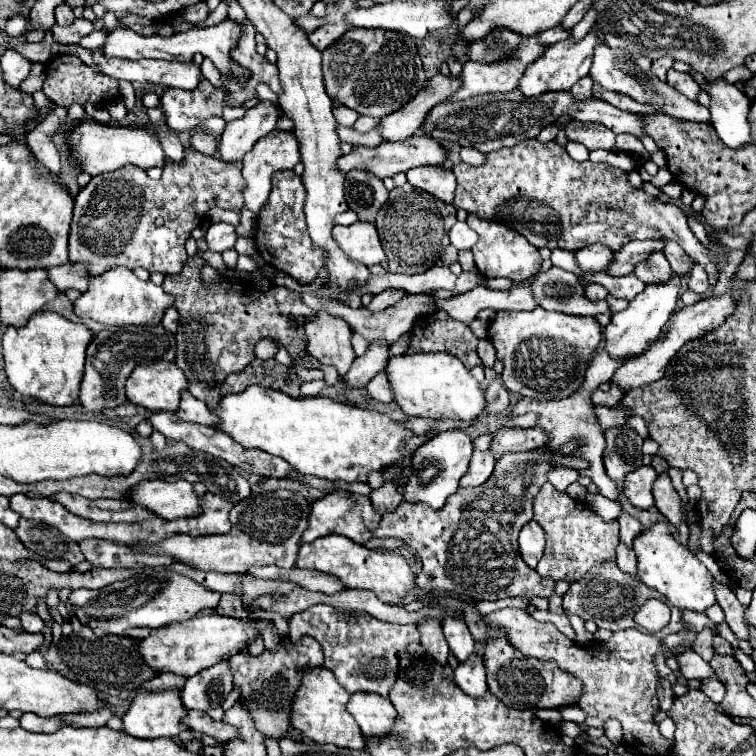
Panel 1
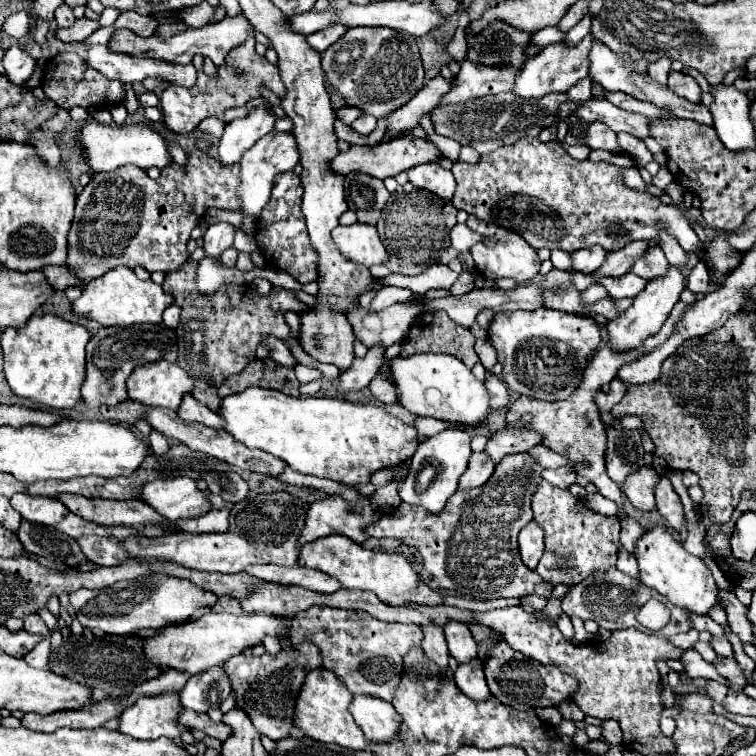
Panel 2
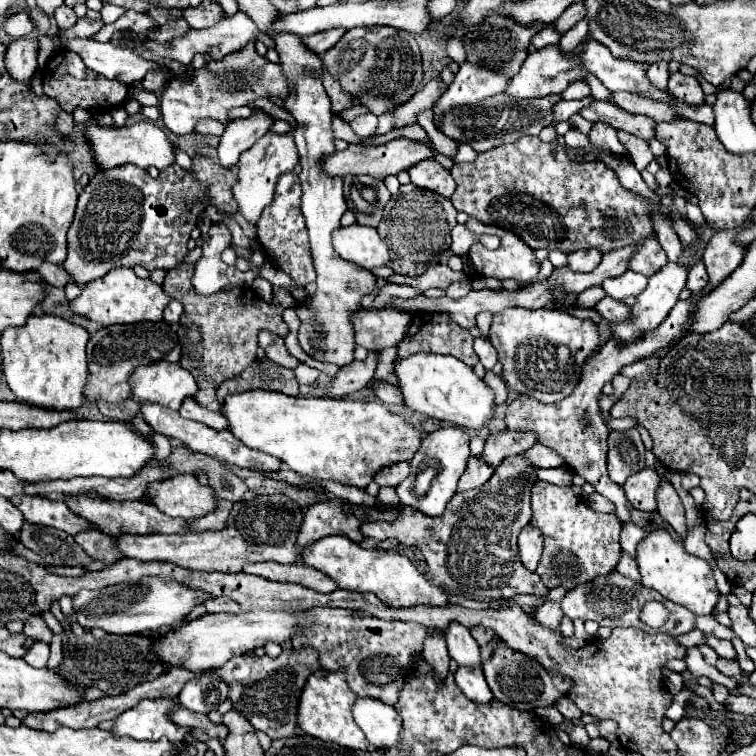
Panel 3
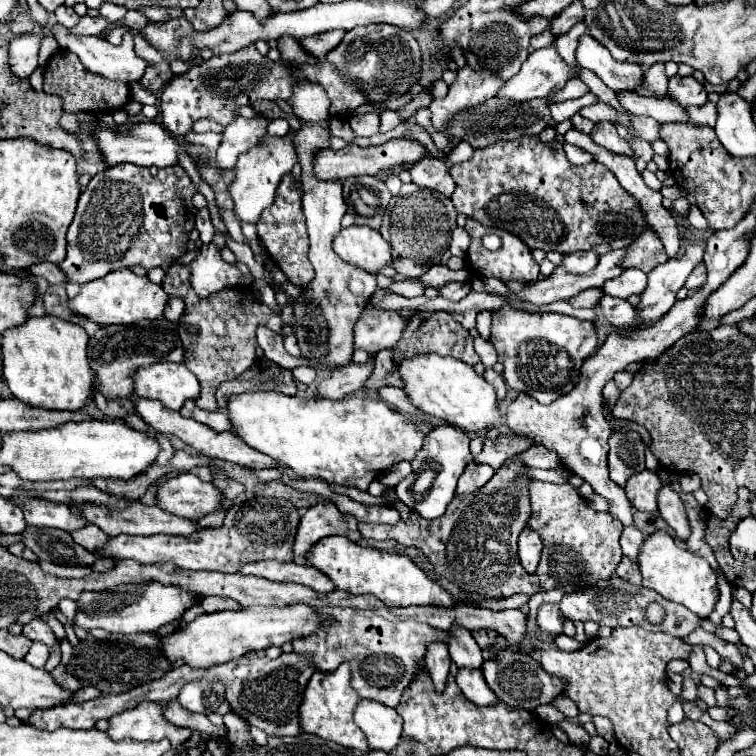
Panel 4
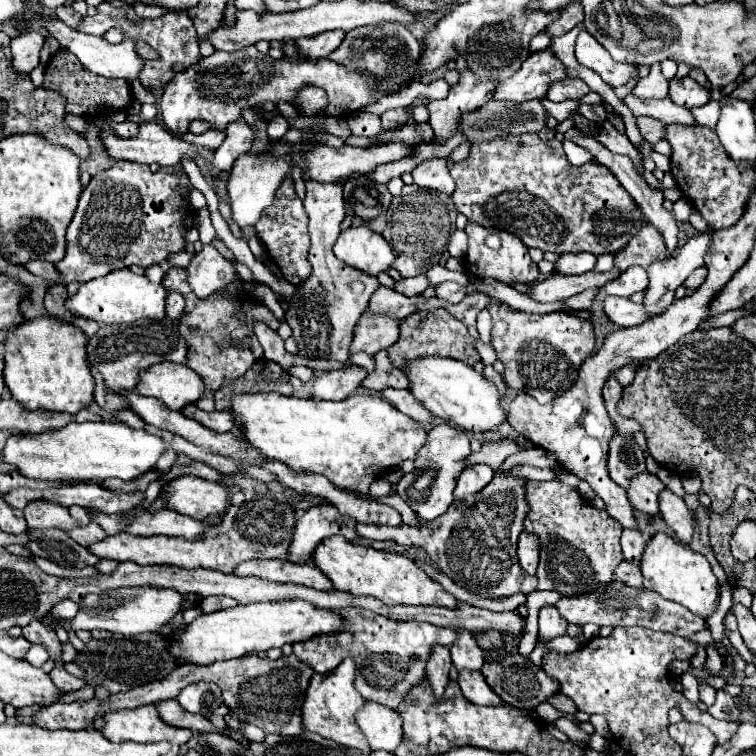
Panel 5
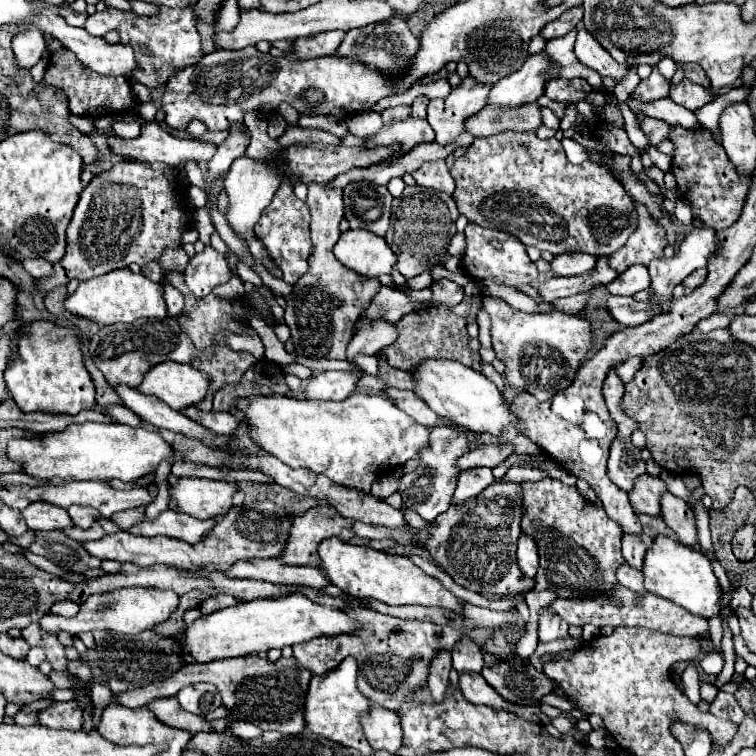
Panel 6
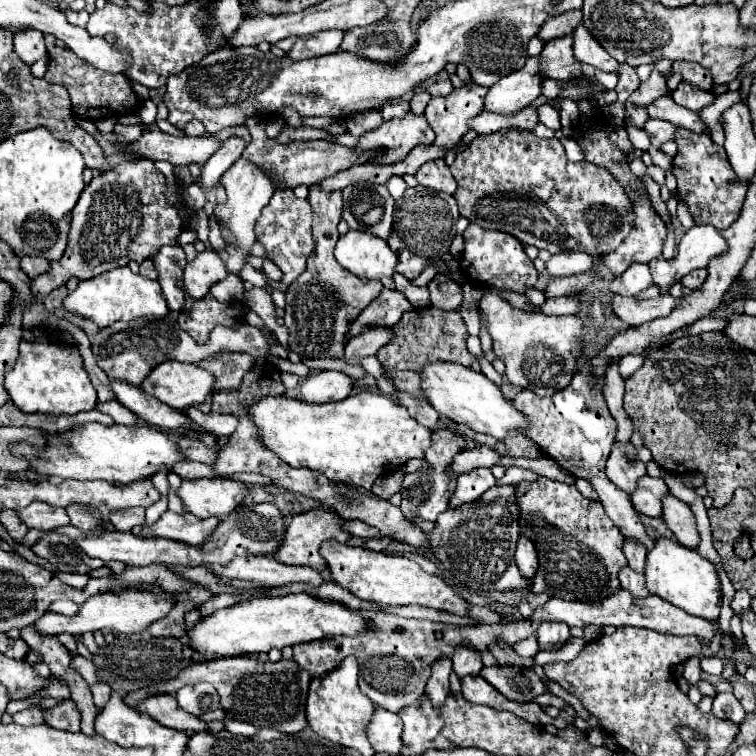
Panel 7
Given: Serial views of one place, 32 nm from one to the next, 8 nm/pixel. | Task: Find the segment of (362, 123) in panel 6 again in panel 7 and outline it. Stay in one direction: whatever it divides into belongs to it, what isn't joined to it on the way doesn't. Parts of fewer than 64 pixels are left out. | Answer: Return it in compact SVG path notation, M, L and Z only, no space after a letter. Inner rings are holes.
M372 110L372 112L358 112L356 116L348 118L346 126L348 126L348 132L352 136L360 137L360 134L372 130L372 128L378 128L382 124L382 116L378 110Z

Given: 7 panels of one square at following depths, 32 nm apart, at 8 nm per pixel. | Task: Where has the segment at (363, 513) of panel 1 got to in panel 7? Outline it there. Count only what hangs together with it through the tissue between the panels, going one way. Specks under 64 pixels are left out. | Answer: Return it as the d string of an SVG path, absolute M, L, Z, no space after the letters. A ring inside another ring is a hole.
M312 508L304 514L298 514L290 520L290 524L286 526L284 530L284 538L280 540L276 552L272 554L274 560L282 562L282 564L292 564L292 566L310 566L310 568L316 568L320 574L328 570L324 558L320 556L320 546L322 542L328 542L328 540L336 540L336 542L346 542L350 538L348 532L344 532L340 528L340 518L334 516L330 510L326 508Z

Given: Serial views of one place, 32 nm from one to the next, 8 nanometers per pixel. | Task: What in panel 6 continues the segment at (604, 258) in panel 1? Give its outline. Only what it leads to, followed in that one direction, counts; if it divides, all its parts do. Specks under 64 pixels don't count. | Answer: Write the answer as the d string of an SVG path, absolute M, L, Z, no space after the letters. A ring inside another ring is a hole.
M558 254L554 256L550 264L550 272L554 276L574 276L574 274L584 274L594 268L596 258L590 254Z

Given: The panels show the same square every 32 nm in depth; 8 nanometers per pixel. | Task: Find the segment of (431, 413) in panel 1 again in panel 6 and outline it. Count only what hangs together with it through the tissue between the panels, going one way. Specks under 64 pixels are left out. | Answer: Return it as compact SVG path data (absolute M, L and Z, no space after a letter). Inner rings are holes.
M426 360L414 370L414 374L418 382L414 390L416 396L422 398L438 416L460 428L468 428L476 434L486 432L492 436L502 436L502 428L516 426L518 422L518 416L504 402L502 392L482 372L476 372L454 360Z

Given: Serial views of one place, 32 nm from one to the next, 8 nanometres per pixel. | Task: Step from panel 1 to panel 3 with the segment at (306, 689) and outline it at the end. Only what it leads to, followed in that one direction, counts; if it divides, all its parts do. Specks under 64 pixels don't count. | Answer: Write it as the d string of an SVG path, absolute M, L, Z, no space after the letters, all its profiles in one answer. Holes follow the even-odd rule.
M316 670L308 678L308 682L304 686L304 692L300 696L298 726L306 734L316 736L320 740L336 742L336 744L340 744L344 748L352 748L352 750L368 750L366 736L354 724L354 718L352 718L352 706L354 706L354 702L356 702L356 694L350 690L344 670L338 670L338 672Z

